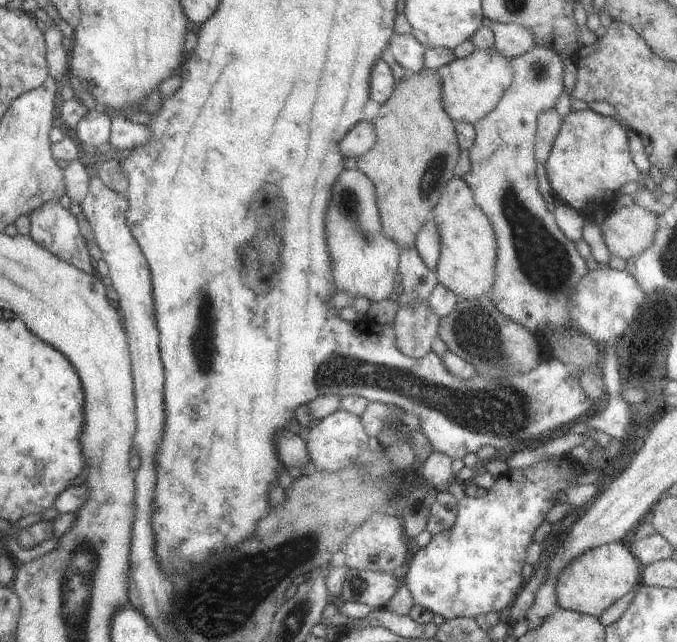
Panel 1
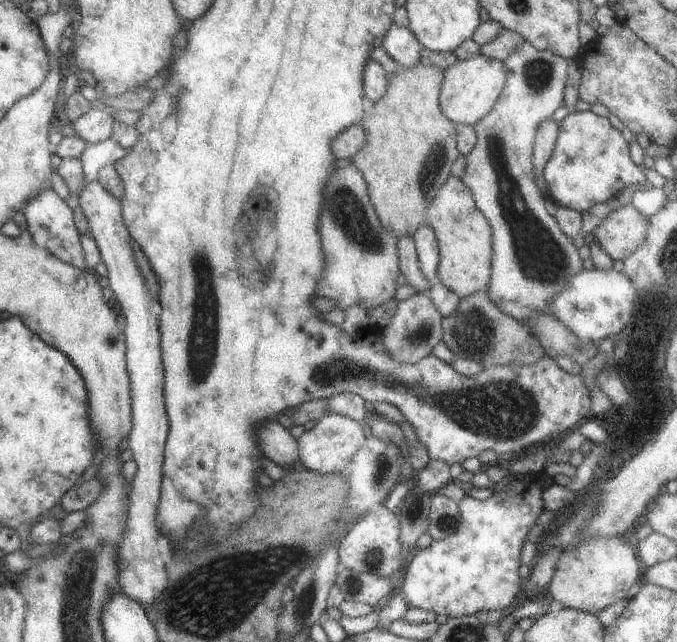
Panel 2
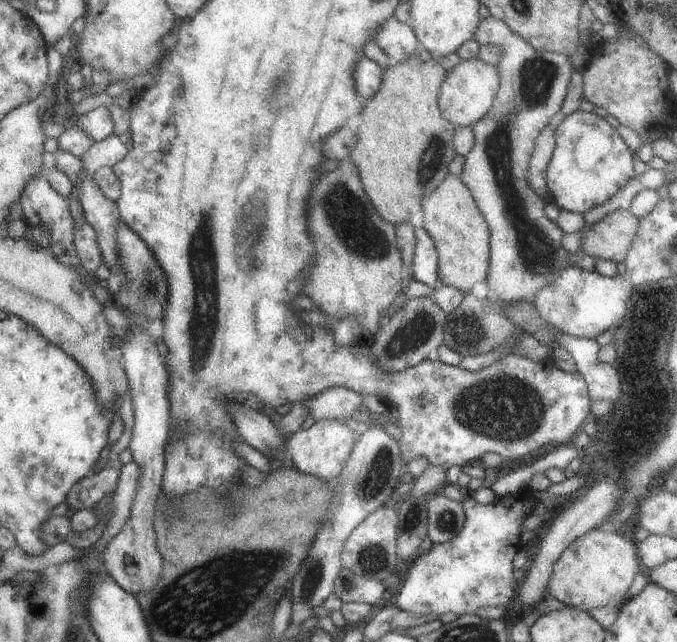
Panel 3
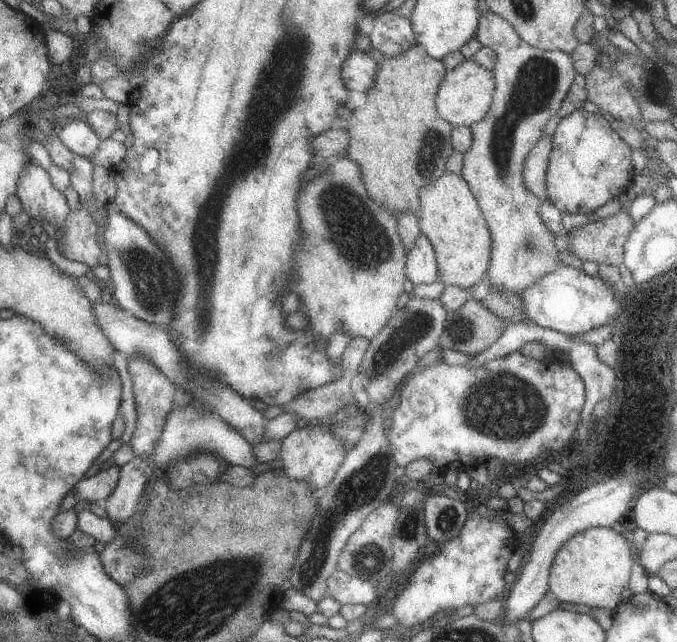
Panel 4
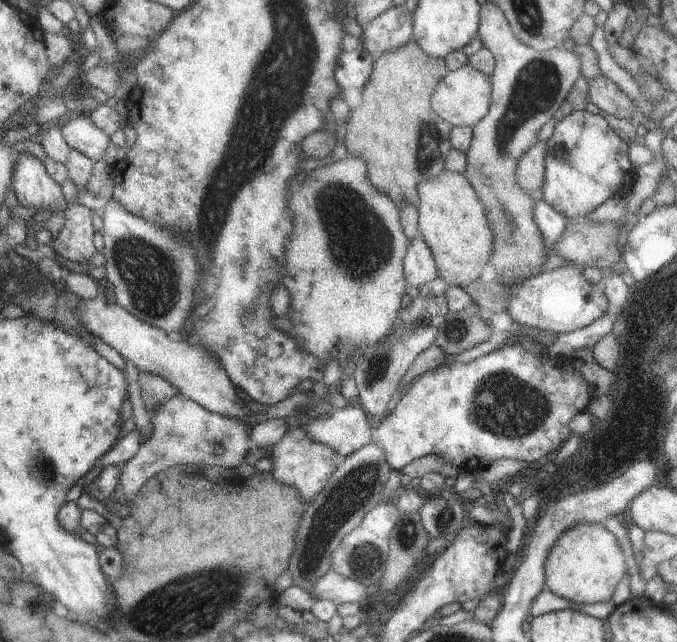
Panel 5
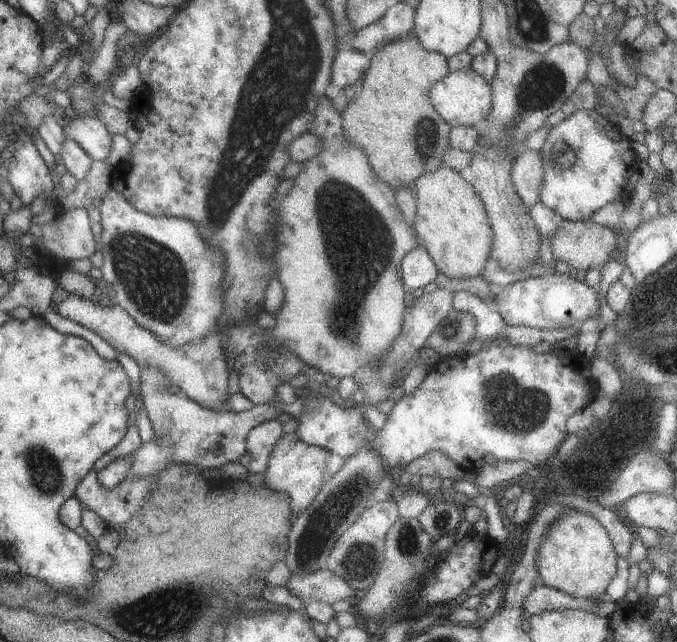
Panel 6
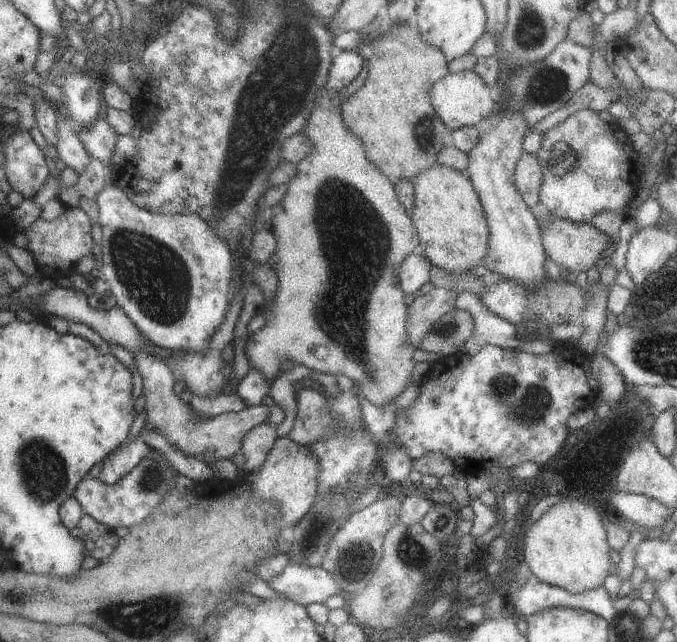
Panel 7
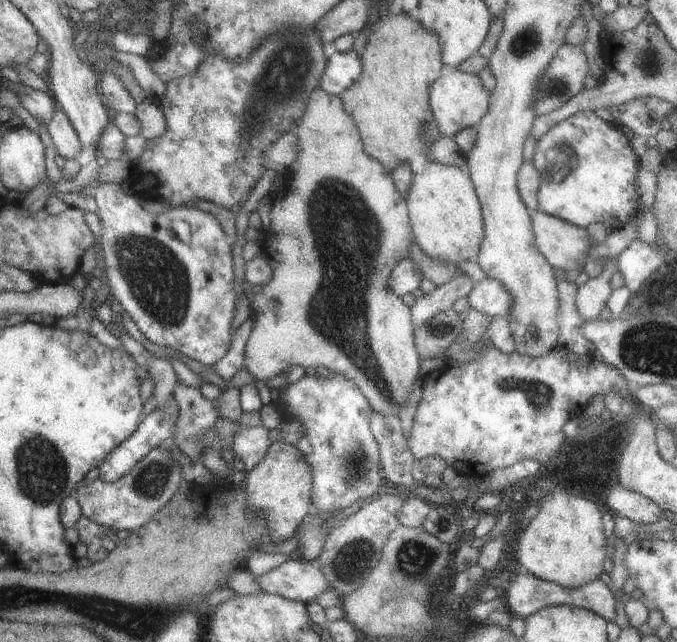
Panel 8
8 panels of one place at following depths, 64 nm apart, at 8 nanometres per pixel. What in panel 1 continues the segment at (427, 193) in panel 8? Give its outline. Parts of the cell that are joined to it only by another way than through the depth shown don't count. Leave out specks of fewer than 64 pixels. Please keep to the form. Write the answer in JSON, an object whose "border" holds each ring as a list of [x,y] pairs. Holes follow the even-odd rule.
{"border":[[[452,177],[430,217],[440,232],[441,251],[434,270],[439,283],[461,299],[489,296],[494,286],[498,254],[496,232],[488,216],[476,206],[473,192],[464,179]]]}

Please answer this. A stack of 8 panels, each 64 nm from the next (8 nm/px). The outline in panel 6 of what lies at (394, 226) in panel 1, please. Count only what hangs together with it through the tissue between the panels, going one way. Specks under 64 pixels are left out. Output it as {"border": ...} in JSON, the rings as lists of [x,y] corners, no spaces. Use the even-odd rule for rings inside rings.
{"border":[[[414,31],[398,40],[379,46],[370,54],[371,63],[360,94],[352,98],[341,113],[342,128],[346,140],[364,150],[368,163],[376,177],[386,182],[392,189],[415,187],[415,181],[425,173],[442,166],[442,157],[449,147],[448,135],[451,126],[434,110],[430,102],[430,91],[441,78],[449,73],[447,58],[442,53],[424,50]]]}

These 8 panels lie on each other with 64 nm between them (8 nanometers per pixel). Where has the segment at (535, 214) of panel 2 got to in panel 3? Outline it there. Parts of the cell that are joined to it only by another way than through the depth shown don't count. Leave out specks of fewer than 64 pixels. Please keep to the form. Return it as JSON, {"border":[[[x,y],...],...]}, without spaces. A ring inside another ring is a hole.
{"border":[[[488,16],[479,23],[473,40],[482,45],[497,45],[501,49],[501,60],[496,64],[499,72],[499,90],[491,110],[471,127],[474,136],[472,149],[463,157],[463,170],[460,180],[470,190],[477,208],[490,230],[489,270],[486,282],[490,289],[487,301],[493,308],[501,310],[504,305],[516,301],[532,300],[536,292],[567,267],[568,252],[560,249],[563,233],[545,213],[545,203],[527,184],[527,169],[536,140],[542,130],[547,128],[550,118],[560,111],[574,68],[570,58],[563,53],[552,53],[534,48],[522,39],[502,20]]]}

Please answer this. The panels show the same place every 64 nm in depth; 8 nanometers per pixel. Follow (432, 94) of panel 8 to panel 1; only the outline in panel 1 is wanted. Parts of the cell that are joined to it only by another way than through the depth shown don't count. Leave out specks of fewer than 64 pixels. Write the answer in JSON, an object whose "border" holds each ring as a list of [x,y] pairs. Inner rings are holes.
{"border":[[[492,48],[476,49],[464,58],[455,58],[441,66],[436,72],[440,78],[442,106],[455,123],[474,124],[484,118],[496,108],[514,80],[514,66],[510,58],[496,54]]]}

